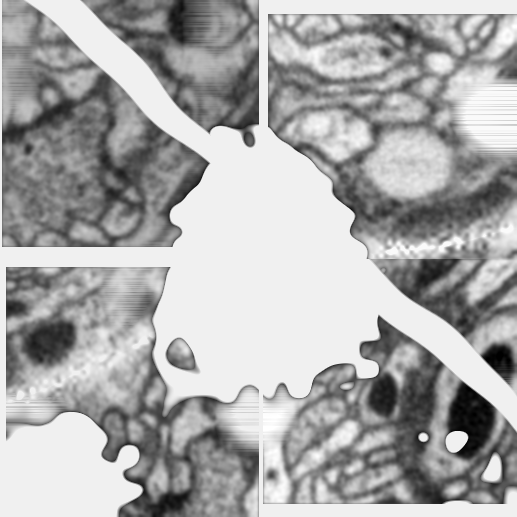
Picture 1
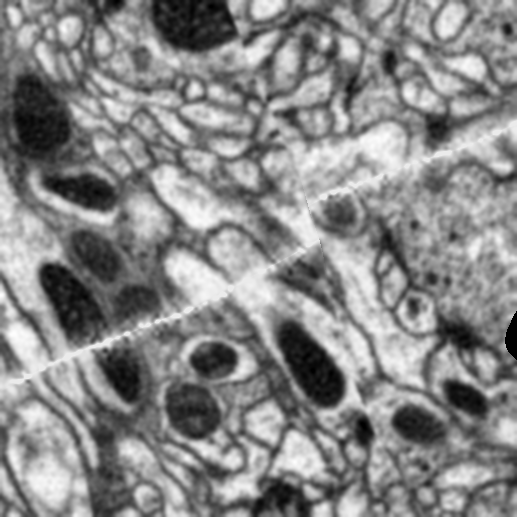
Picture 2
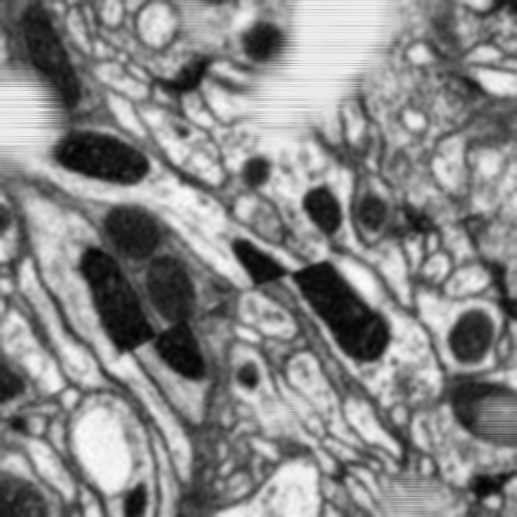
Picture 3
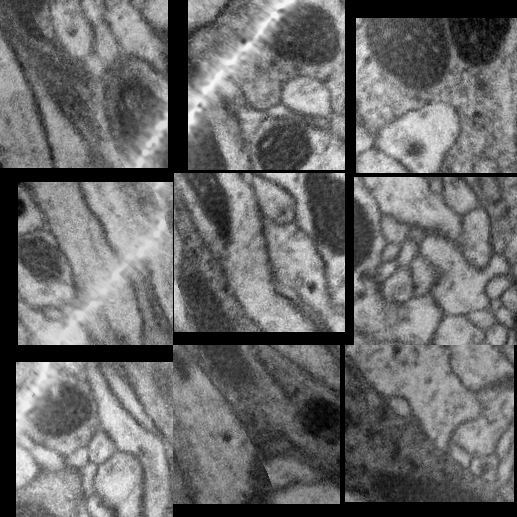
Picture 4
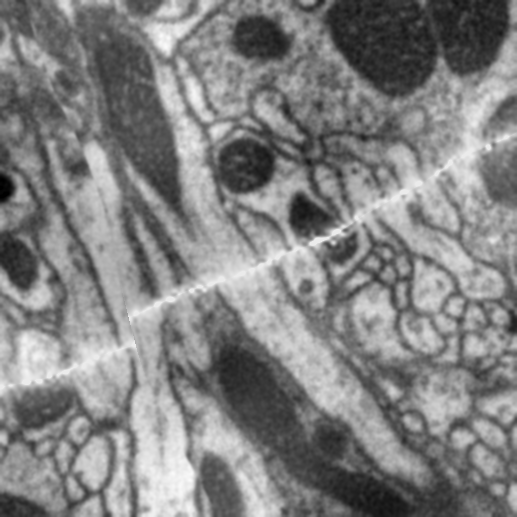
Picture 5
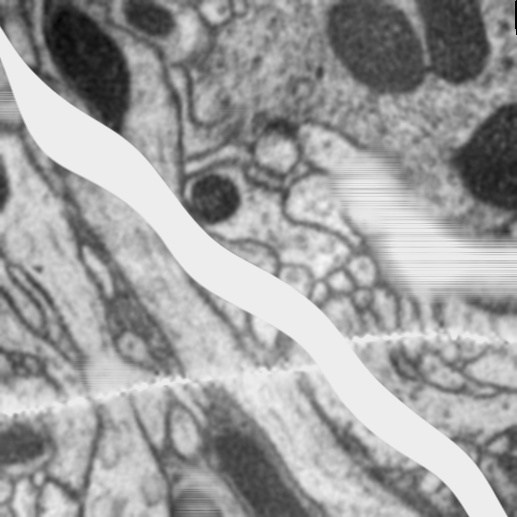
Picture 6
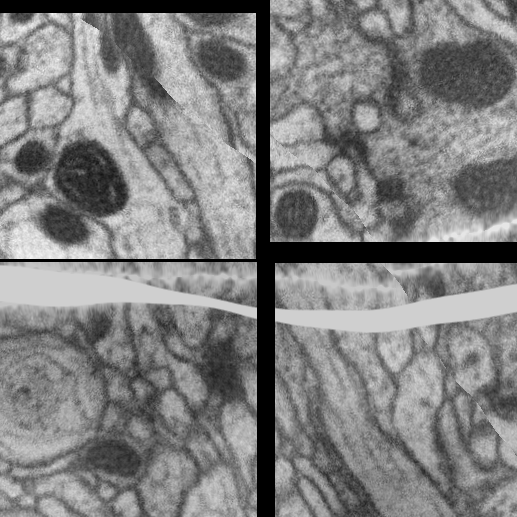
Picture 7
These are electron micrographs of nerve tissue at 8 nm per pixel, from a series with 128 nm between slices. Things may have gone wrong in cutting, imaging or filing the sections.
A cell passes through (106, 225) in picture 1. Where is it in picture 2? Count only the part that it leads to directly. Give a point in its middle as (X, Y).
(392, 287)

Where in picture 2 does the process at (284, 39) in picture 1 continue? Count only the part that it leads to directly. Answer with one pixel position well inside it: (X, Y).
(169, 120)

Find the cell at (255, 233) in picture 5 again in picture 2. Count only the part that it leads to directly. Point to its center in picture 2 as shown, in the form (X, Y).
(234, 251)

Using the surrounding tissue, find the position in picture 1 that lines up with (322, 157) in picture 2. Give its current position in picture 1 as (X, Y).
(217, 80)

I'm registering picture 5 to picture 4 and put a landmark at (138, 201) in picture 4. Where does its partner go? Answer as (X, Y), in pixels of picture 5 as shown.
(99, 159)

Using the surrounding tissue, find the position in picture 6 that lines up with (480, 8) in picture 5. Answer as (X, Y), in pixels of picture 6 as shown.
(454, 20)

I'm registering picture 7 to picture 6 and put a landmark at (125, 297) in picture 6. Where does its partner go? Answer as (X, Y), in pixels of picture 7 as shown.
(241, 292)

